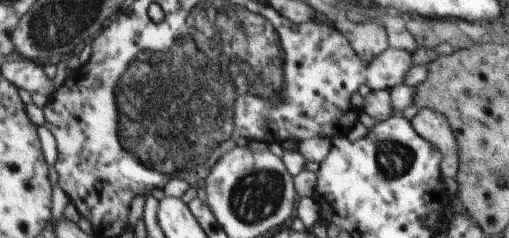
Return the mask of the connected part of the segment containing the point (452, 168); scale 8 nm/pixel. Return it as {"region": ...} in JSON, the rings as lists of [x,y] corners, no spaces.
{"region":[[[419,108],[410,120],[421,138],[440,149],[443,155],[441,169],[445,178],[454,178],[459,170],[460,149],[447,118],[434,109]]]}

